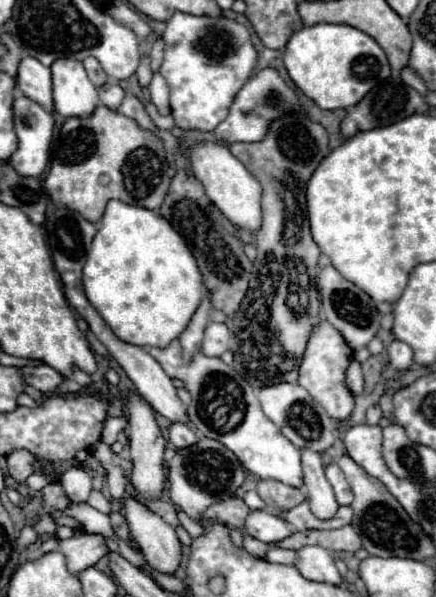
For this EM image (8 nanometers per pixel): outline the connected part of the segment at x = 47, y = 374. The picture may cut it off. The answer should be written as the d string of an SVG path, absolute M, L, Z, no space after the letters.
M37 364L37 366L21 366L19 368L25 384L41 390L43 394L53 394L57 384L63 380L63 376L53 370L51 366L47 364Z

